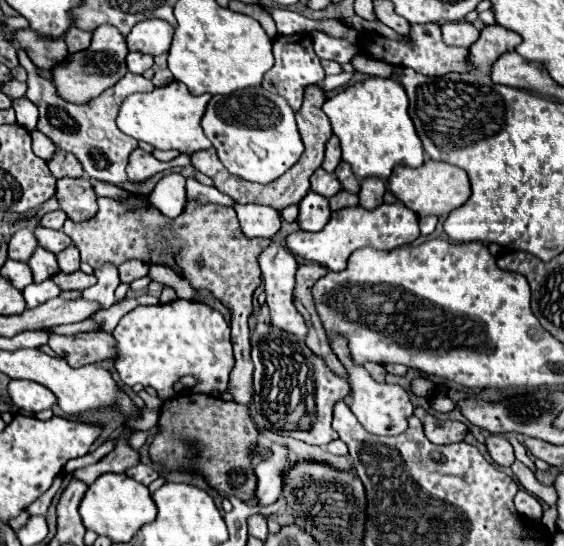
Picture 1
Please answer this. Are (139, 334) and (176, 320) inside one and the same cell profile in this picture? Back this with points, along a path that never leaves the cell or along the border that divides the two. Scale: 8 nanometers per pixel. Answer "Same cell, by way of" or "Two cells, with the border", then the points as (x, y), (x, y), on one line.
Same cell, by way of (142, 335)

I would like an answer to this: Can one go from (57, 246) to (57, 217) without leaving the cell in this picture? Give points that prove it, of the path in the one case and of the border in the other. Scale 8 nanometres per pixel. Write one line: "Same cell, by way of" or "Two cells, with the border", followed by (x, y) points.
Two cells, with the border (39, 225), (43, 226), (44, 228), (51, 228), (52, 230), (62, 229)

